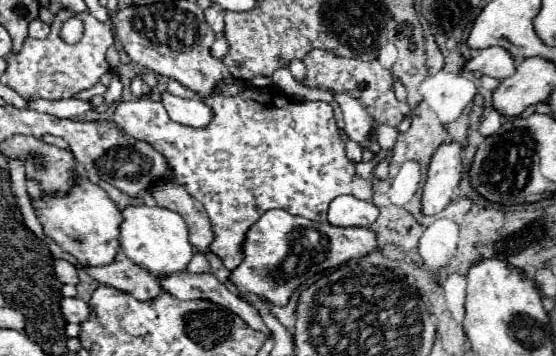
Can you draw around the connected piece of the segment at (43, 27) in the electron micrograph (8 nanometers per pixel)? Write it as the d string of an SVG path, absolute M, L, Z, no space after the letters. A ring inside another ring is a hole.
M36 19L36 21L32 21L32 23L30 23L28 31L30 31L28 35L30 35L30 37L34 37L34 39L46 39L46 37L48 37L48 33L50 33L50 25L46 25L44 21Z

